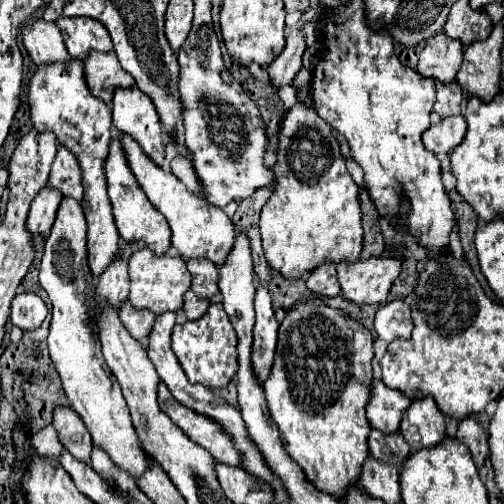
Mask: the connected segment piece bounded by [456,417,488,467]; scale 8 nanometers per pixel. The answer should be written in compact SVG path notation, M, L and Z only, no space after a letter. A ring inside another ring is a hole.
M468 417L468 419L458 423L456 439L470 449L474 463L478 467L482 467L484 461L486 461L486 455L488 455L488 441L486 441L488 435L486 435L486 431L474 419Z

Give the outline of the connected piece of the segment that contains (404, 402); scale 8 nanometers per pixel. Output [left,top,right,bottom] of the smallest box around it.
[366,381,408,433]

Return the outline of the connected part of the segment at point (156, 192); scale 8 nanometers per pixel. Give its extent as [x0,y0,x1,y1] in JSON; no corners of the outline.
[122,137,236,263]

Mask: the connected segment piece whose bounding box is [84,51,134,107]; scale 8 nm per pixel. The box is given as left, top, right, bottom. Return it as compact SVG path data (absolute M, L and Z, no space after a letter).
M92 51L88 59L84 59L86 81L90 77L90 91L94 97L102 99L108 107L112 105L112 95L116 87L132 87L134 81L120 69L118 57L114 53L96 53Z

